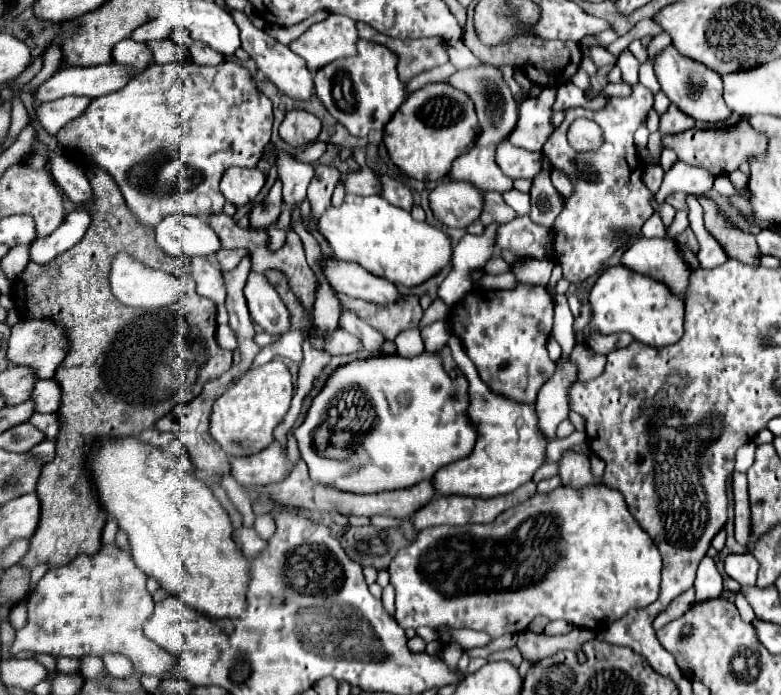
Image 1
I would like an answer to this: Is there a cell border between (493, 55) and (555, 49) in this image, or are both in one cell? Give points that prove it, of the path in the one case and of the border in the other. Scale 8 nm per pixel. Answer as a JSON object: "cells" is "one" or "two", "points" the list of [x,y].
{"cells":"one","points":[[524,52]]}

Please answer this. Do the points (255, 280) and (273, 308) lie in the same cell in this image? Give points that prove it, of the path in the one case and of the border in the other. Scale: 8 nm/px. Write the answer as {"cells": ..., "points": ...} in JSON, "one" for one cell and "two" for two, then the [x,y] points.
{"cells":"one","points":[[262,297]]}

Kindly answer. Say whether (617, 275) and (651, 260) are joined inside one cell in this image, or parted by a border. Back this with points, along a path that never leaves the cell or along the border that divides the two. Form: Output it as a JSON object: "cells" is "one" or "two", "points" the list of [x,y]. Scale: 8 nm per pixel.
{"cells":"two","points":[[621,264],[633,272],[649,276],[649,278],[659,280],[659,282],[664,282],[678,297],[683,298]]}

